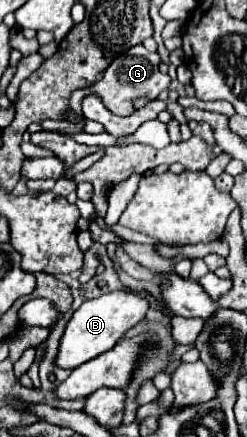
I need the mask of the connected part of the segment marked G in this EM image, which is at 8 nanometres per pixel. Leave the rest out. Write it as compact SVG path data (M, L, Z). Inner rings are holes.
M143 44L139 46L133 46L127 54L119 56L117 60L111 62L111 66L105 70L103 78L99 82L95 82L93 86L89 88L83 88L83 90L75 90L73 96L71 96L71 110L75 114L81 114L83 118L83 110L81 110L81 102L85 96L97 96L101 98L101 102L113 112L113 114L119 114L119 116L129 116L133 112L133 106L131 106L131 100L135 96L147 96L149 100L155 100L157 94L161 90L165 90L171 82L171 78L167 74L161 74L159 72L159 54L157 52L149 52Z

